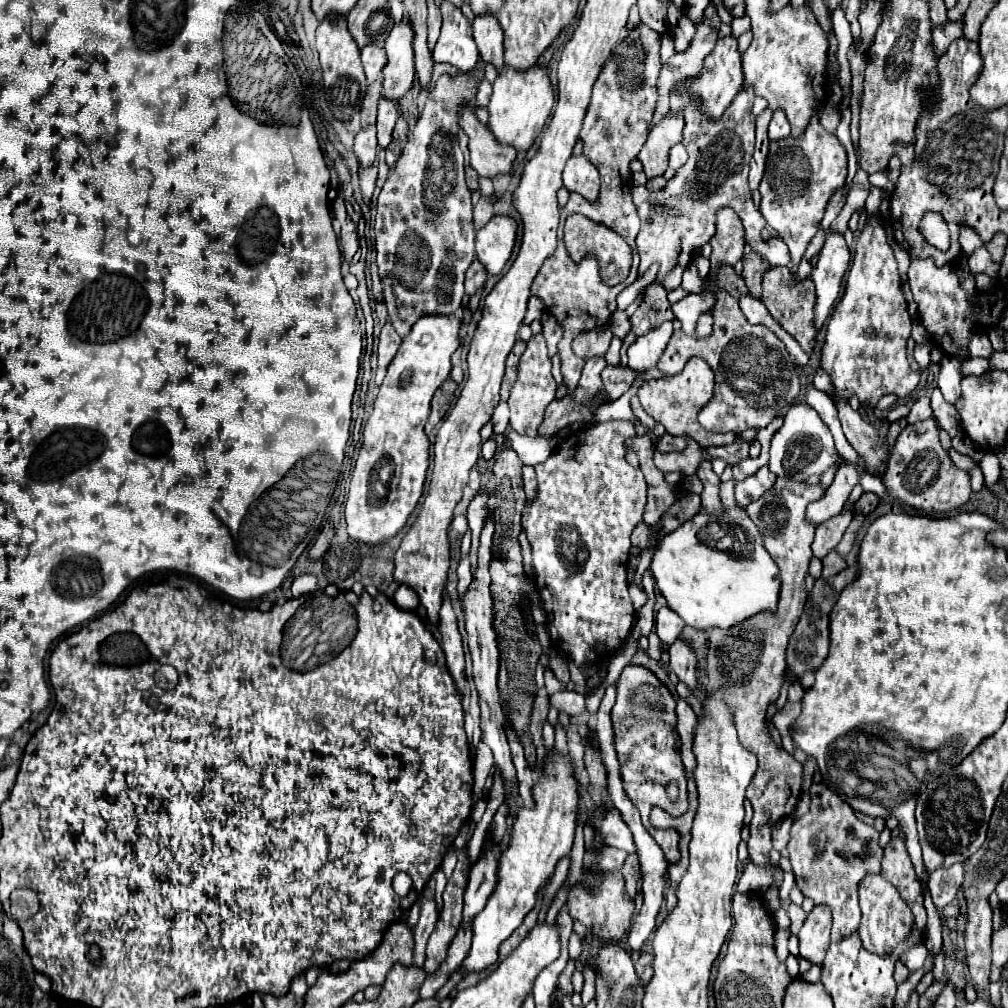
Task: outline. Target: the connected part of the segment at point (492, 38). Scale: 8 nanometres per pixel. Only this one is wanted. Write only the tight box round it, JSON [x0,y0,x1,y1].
[472,16,504,74]

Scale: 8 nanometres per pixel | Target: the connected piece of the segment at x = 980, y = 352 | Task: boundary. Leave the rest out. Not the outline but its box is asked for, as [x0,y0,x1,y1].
[968,334,992,358]

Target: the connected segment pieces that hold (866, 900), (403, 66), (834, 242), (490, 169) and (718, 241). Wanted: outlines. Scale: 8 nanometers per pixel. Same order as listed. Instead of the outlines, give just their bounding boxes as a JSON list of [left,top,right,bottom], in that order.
[[860,874,910,956],[382,20,414,100],[810,232,850,332],[460,108,518,178],[710,208,744,270]]

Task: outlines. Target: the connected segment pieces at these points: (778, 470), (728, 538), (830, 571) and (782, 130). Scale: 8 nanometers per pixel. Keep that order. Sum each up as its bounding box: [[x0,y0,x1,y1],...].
[[768,402,838,480],[650,506,780,646],[822,552,846,578],[768,110,790,142]]

